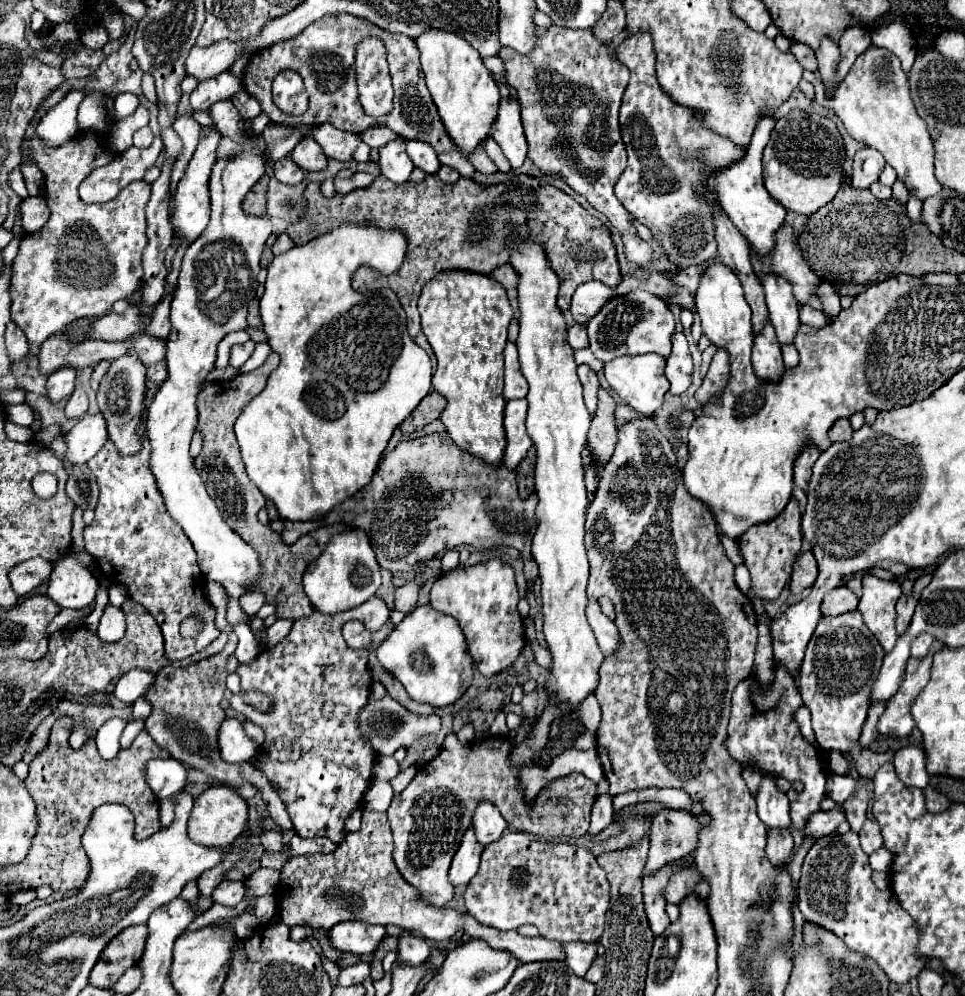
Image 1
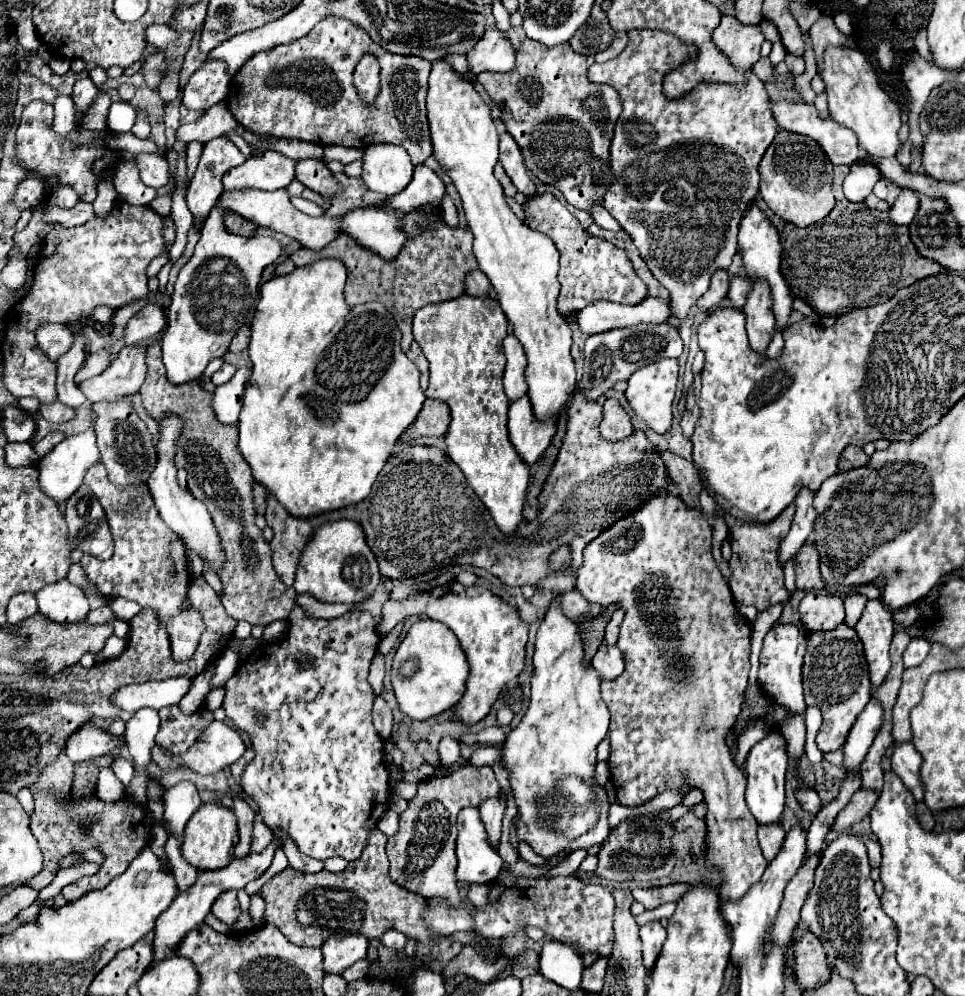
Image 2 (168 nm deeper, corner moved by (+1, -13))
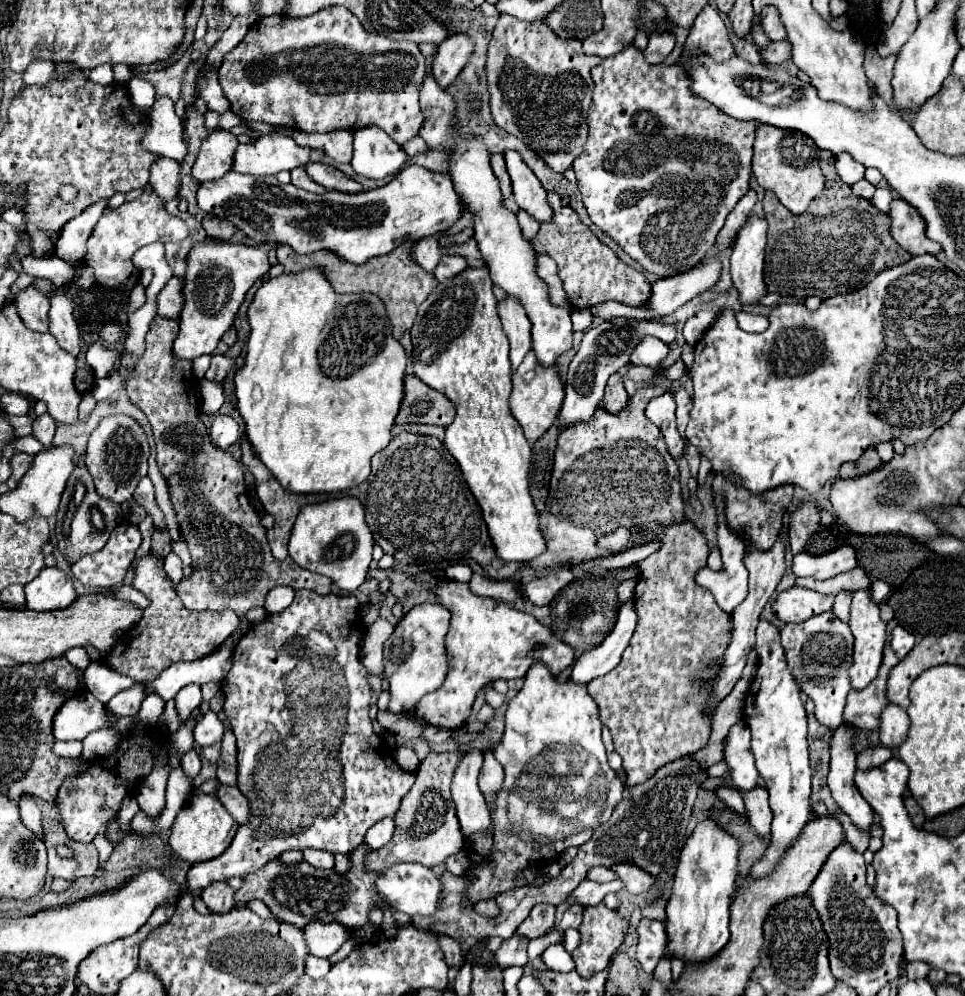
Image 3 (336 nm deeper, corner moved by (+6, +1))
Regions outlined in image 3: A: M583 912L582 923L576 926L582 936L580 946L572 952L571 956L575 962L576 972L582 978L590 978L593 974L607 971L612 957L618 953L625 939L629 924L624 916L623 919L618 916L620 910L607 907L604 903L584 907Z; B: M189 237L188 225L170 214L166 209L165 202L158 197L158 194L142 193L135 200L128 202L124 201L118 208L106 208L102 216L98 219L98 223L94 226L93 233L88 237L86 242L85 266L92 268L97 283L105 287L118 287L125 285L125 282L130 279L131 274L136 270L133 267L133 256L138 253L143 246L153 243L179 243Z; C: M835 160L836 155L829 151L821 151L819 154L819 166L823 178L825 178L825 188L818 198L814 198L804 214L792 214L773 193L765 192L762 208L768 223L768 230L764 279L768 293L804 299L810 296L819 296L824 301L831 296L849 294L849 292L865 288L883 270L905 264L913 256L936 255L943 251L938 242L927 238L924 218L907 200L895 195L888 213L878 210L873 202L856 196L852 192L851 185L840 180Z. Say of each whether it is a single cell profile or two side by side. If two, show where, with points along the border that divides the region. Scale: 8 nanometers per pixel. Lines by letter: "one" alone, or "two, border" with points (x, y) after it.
A: one
B: one
C: two, border (888, 213), (890, 218), (890, 235), (913, 255)

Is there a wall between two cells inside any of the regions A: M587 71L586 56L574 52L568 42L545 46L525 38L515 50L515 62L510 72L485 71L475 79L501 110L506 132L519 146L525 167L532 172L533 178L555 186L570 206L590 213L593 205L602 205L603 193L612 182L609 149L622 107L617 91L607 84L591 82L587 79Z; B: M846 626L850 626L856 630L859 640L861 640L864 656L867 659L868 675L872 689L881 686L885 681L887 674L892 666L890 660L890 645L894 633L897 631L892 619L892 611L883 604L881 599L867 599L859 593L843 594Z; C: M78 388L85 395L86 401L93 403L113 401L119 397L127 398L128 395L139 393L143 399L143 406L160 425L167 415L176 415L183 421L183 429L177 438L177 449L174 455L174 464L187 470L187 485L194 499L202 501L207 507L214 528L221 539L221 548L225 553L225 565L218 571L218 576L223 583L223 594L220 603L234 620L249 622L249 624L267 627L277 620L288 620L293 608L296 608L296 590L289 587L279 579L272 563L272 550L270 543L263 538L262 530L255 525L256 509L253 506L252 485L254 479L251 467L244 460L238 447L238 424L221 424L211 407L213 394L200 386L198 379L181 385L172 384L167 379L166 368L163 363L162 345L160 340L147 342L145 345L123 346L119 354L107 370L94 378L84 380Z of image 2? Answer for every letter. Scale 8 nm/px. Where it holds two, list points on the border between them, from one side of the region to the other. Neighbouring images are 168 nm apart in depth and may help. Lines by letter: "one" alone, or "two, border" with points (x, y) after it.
A: one
B: two, border (868, 599), (861, 613), (854, 627)
C: two, border (145, 345), (144, 362), (146, 371), (142, 384), (137, 390), (138, 392)

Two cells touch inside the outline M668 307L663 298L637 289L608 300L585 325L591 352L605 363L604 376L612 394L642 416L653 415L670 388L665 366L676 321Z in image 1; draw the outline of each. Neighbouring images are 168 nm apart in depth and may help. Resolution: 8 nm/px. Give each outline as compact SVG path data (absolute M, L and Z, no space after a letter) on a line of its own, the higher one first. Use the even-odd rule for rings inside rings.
M640 289L608 300L585 325L594 357L605 364L623 355L657 353L665 358L670 357L676 321L668 307L663 298Z
M657 353L645 355L623 355L613 361L606 362L603 371L608 387L614 396L618 396L625 404L632 407L642 416L651 416L661 407L664 394L670 388L670 382L665 375L667 358Z

